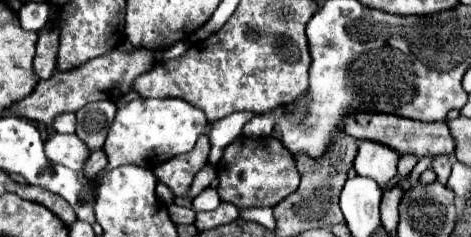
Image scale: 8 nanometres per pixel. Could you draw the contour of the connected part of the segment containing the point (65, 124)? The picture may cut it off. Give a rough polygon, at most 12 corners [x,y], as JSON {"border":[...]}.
{"border":[[61,114],[53,122],[57,132],[75,132],[75,114]]}

